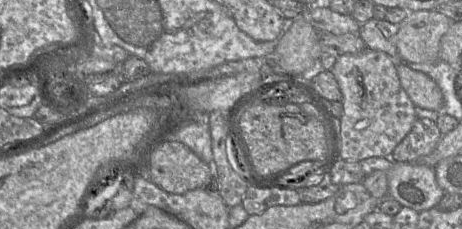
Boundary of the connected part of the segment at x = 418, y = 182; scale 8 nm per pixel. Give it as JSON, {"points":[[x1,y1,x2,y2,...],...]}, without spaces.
{"points":[[369,157,361,160,360,165,365,176,377,170,384,171,388,180,388,195,417,212,436,207,445,194,436,181,434,167,426,164,396,162,390,157]]}

